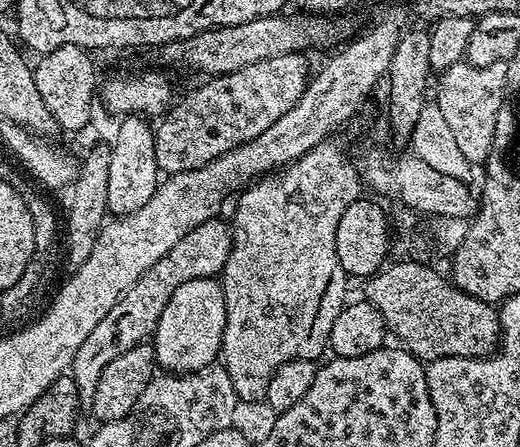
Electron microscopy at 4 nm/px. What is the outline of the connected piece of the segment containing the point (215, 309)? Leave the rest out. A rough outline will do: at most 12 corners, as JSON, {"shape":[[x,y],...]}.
{"shape":[[216,278],[169,298],[153,334],[173,374],[216,364],[227,308]]}

